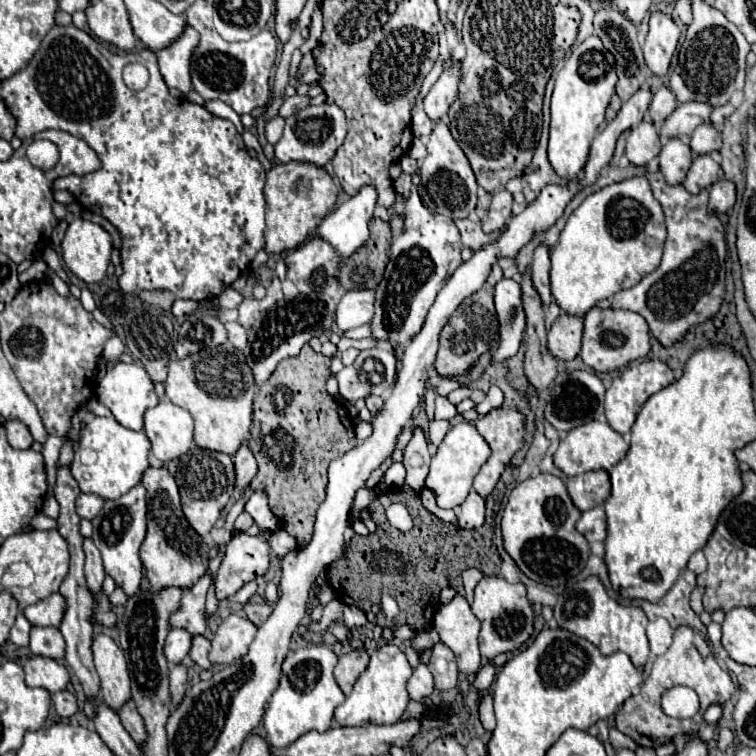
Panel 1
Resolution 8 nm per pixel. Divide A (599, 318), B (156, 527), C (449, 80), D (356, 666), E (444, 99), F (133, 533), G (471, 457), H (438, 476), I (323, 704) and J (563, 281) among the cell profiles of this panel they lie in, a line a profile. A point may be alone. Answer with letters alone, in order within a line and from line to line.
A
B
C E
D
F
G H
I
J

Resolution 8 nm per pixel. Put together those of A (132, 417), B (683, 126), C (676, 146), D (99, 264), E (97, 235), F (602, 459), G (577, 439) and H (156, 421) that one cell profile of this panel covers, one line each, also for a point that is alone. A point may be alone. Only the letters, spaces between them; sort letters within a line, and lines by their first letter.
A
B
C
D E
F G
H

